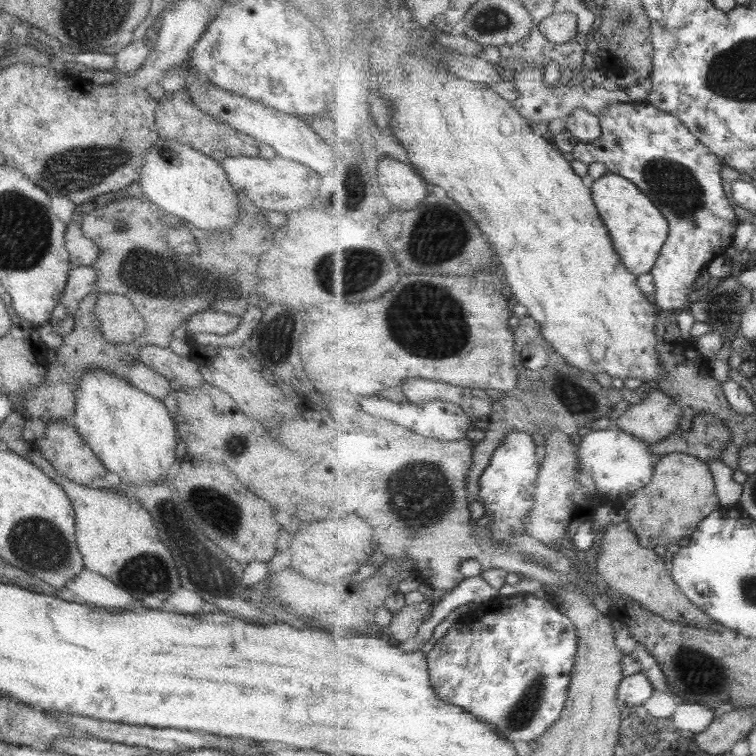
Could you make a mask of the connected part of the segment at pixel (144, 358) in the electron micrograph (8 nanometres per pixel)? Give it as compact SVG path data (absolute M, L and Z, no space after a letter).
M142 345L138 356L139 362L147 364L165 378L177 381L181 388L198 387L204 382L196 363L187 356L173 353L168 347Z

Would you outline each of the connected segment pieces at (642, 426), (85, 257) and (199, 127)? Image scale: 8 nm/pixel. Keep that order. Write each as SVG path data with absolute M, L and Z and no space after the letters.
M651 390L647 398L641 404L631 404L617 420L617 427L629 434L635 434L637 438L645 440L649 445L664 441L675 434L681 428L681 417L685 416L680 404L671 396L661 390Z
M88 201L77 205L64 231L64 247L68 252L68 262L72 267L91 267L99 253L95 243L85 238L80 230L83 217L94 209L92 206L92 203Z
M180 88L170 93L165 92L156 102L155 126L157 126L159 139L167 139L175 141L175 143L189 145L217 162L220 162L223 158L235 156L257 156L259 142L253 137L233 129L231 125L227 125L223 121L217 121L215 117L211 117L195 108L187 89Z

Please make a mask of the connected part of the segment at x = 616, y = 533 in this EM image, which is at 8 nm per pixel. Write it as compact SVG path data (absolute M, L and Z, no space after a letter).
M627 522L608 524L602 536L603 553L598 558L596 570L609 584L615 596L627 596L661 615L664 619L709 628L714 620L683 593L670 572L668 557L659 556L655 550L640 543L639 536Z

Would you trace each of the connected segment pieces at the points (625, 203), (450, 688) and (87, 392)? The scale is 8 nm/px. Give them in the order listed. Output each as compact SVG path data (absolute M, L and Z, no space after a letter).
M608 172L592 182L592 196L604 224L612 236L613 245L632 274L637 277L651 273L660 258L665 242L670 236L670 223L663 212L644 191L619 174Z
M534 594L499 595L461 616L427 653L432 686L444 702L461 706L514 743L538 741L561 718L576 668L579 634L572 618Z
M99 367L81 373L73 394L75 410L69 421L107 470L117 473L122 481L131 484L151 485L168 477L169 467L176 459L174 420L159 399L129 385L123 377Z

